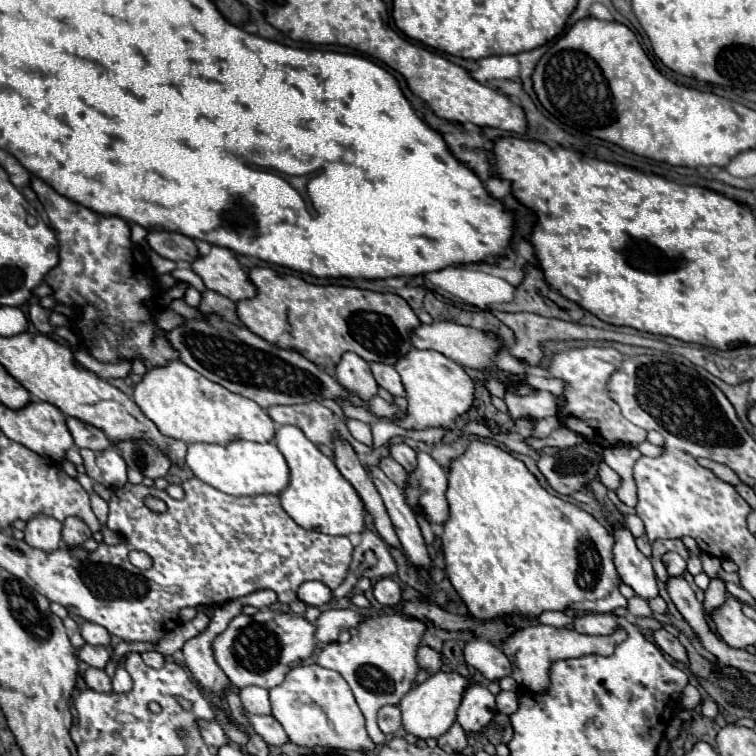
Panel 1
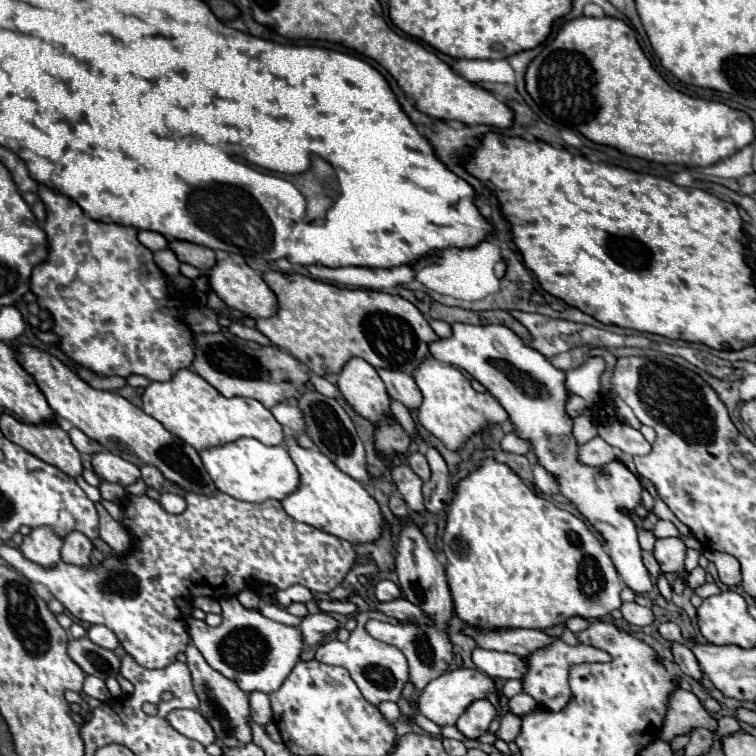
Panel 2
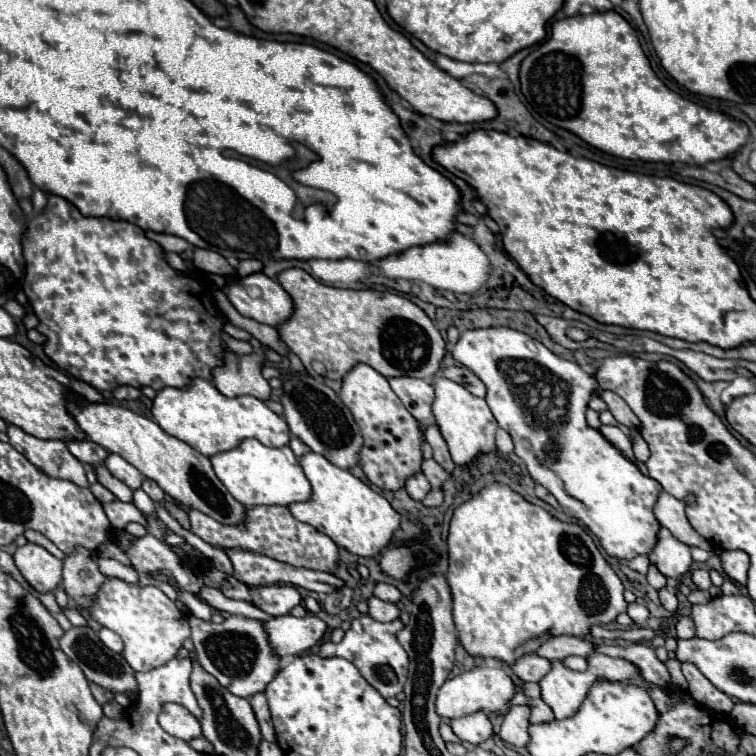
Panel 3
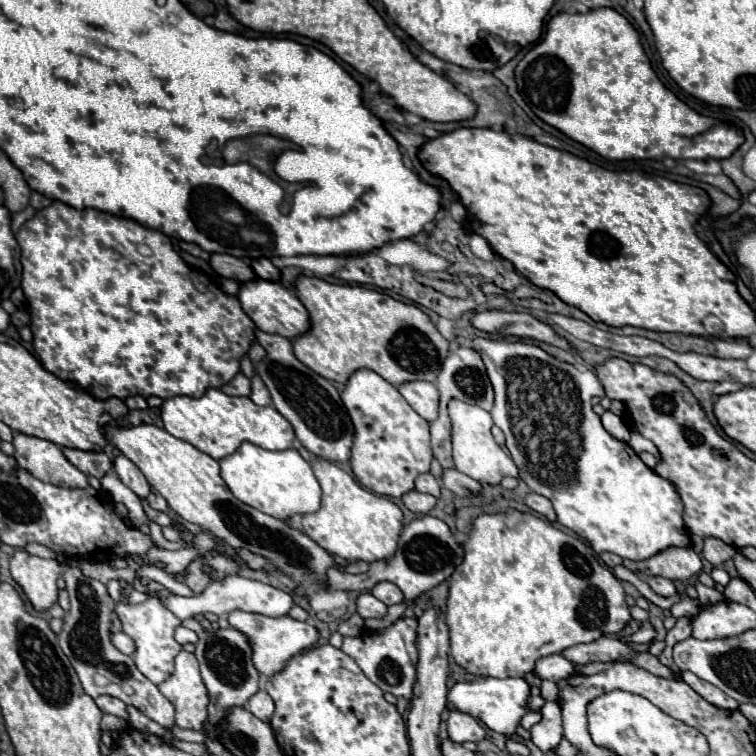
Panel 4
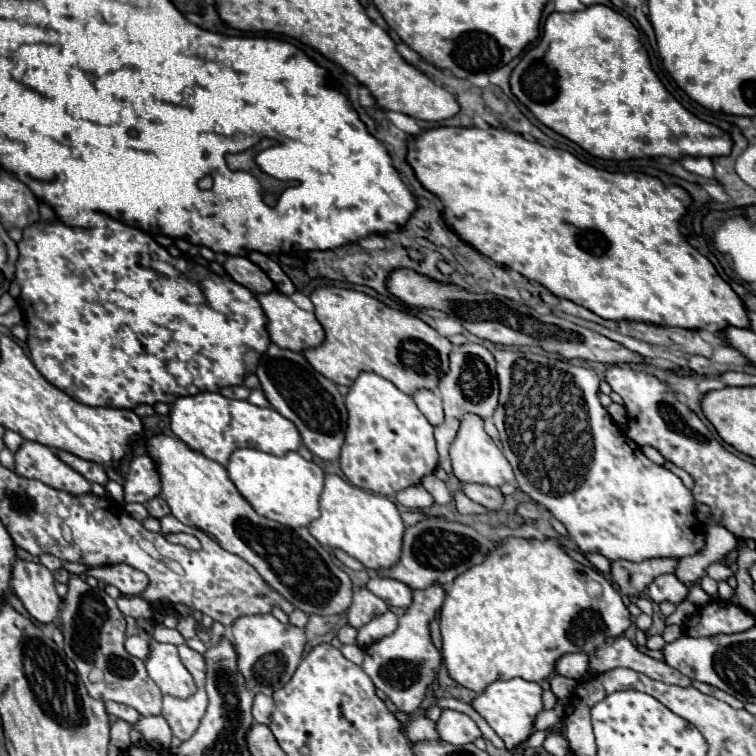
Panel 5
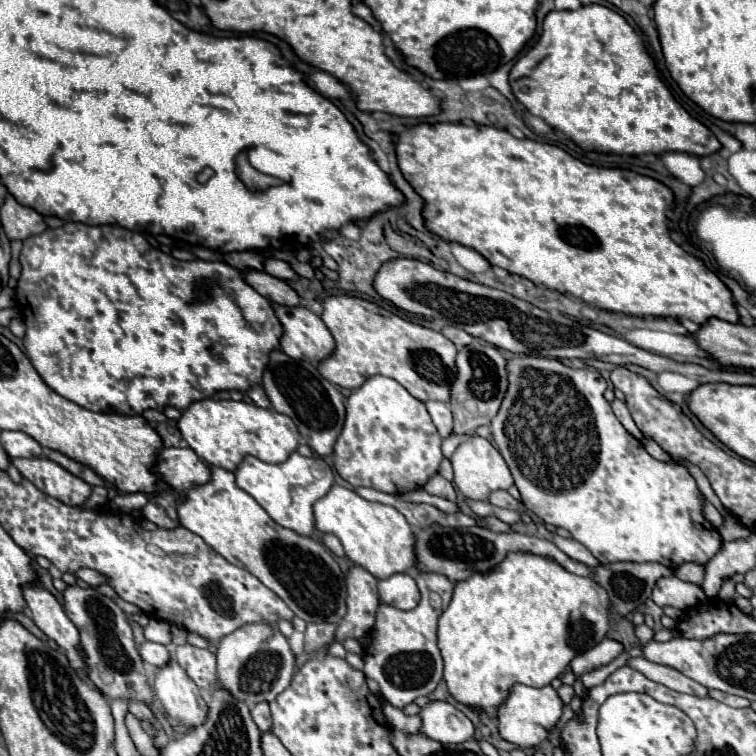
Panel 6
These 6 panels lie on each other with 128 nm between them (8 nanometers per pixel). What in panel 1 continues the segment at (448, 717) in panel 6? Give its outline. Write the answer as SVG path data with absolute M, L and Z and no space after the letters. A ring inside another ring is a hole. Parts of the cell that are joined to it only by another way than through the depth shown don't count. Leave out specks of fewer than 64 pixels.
M470 682L458 708L458 722L466 732L480 732L492 720L494 710L494 694L486 686Z

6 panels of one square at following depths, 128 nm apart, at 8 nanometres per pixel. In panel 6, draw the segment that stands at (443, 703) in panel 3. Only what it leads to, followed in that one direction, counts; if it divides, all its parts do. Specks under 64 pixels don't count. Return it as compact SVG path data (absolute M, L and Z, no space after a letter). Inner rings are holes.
M514 684L510 688L508 696L504 698L504 702L498 706L498 714L496 714L498 734L506 742L512 742L520 748L534 748L546 740L548 730L560 720L562 708L564 708L564 704L552 686L532 688L526 684Z

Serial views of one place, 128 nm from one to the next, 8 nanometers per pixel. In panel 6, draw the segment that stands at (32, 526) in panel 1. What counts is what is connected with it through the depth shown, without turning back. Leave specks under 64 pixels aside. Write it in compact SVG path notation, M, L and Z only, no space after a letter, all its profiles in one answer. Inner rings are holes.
M38 580L22 586L22 594L34 624L66 650L72 666L80 672L80 676L84 676L84 680L88 680L88 672L84 672L84 664L80 664L80 652L76 652L76 626L68 620L64 608L54 598L54 594L50 594Z

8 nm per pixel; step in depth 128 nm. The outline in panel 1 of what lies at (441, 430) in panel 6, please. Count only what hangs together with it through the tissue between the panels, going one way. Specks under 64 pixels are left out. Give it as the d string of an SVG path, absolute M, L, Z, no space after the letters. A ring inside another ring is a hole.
M372 362L370 370L372 370L378 386L386 388L392 396L404 396L404 386L400 384L400 376L392 366L382 364L382 362Z

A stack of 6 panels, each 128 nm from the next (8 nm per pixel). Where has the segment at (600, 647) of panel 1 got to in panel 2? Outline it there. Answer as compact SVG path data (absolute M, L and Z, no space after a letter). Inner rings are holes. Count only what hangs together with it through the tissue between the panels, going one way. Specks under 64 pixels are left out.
M554 638L552 644L544 646L544 648L538 648L536 652L532 652L532 654L528 654L524 658L524 662L526 662L526 674L522 676L520 682L522 682L524 692L530 694L538 704L542 704L548 710L558 712L572 698L572 692L568 688L568 668L572 664L608 662L608 660L610 660L610 654L604 652L604 650L600 650L600 648L594 648L594 646L588 646L588 644L570 646L562 638Z

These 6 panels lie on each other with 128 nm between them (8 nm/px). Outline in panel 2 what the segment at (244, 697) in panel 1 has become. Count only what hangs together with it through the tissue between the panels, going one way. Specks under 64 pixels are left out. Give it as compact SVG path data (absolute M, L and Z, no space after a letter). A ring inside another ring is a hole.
M250 692L248 702L250 702L250 718L252 720L256 720L260 726L272 722L270 700L268 700L268 696L264 692Z

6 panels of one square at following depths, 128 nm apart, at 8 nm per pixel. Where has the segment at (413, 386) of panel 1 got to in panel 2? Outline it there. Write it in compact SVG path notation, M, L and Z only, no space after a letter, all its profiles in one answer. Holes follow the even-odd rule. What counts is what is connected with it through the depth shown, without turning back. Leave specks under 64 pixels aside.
M432 356L424 358L416 366L412 378L422 392L422 404L416 410L416 422L440 438L448 450L458 450L474 432L508 420L508 412L492 394L476 392L460 370L450 364L442 364ZM310 372L310 382L314 386L314 388L324 396L329 398L343 399L343 396L340 393L339 389L335 385L327 381L325 377Z

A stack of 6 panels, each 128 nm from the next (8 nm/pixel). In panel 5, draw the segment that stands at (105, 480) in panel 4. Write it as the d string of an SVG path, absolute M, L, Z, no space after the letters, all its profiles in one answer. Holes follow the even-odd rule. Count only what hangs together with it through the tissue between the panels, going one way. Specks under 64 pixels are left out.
M110 480L110 482L106 484L106 496L108 496L108 498L112 498L114 502L122 504L122 502L124 502L124 488L122 488L122 484L118 484L118 482Z

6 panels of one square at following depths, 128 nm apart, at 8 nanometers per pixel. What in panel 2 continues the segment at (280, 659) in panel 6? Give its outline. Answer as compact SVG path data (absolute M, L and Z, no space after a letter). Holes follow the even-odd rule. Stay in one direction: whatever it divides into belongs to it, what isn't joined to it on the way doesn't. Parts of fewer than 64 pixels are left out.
M318 612L318 614L308 614L302 624L300 624L302 636L306 644L320 644L322 640L326 640L332 632L338 630L338 620L328 616L326 612Z

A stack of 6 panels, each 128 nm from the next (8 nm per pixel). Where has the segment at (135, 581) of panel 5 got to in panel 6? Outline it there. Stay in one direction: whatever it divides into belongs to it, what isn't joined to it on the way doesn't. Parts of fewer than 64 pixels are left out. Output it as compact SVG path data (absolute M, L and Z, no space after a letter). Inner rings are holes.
M80 568L80 570L76 572L76 576L78 576L80 580L84 580L86 584L94 586L94 588L108 582L108 578L106 578L104 574L100 574L100 572L96 572L96 570L90 570L90 568Z

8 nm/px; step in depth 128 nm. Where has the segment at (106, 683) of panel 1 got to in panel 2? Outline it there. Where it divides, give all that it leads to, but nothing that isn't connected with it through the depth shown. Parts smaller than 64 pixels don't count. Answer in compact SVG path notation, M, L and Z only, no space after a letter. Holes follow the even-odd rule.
M86 676L86 680L84 680L84 688L82 688L82 690L84 690L86 696L96 698L96 700L100 700L100 702L110 700L110 692L108 692L108 688L106 688L106 684L104 684L102 678Z

